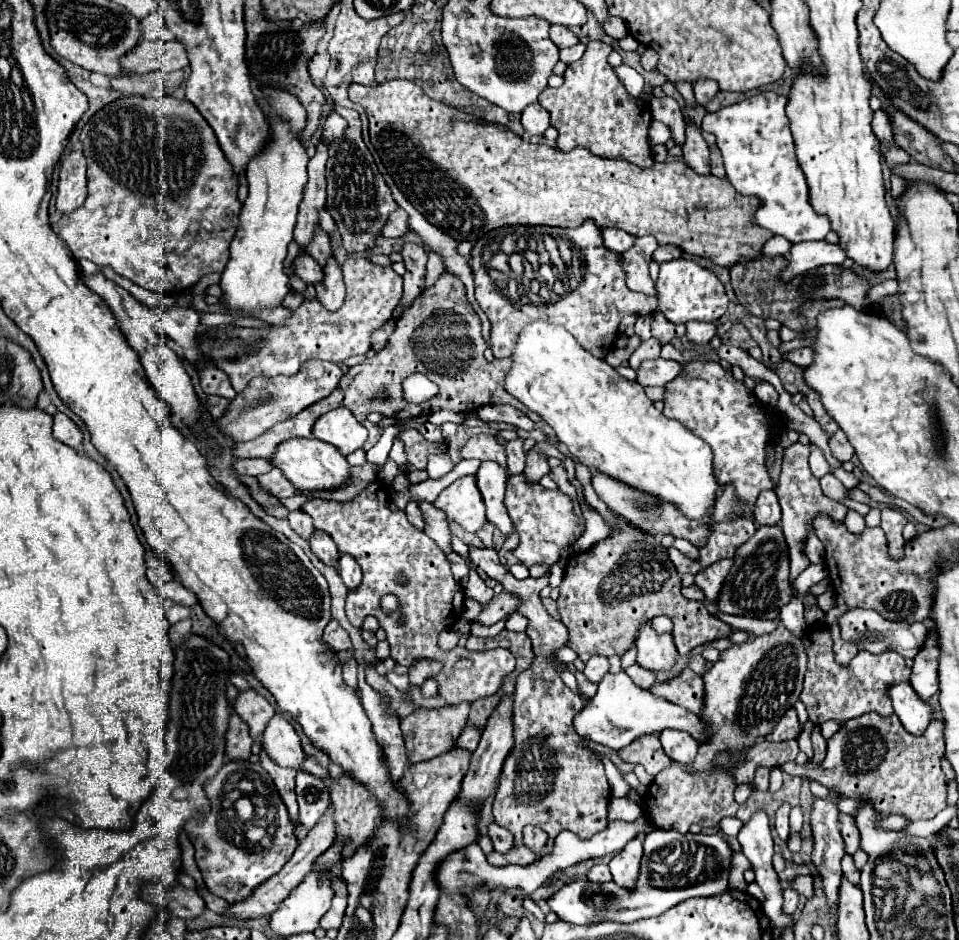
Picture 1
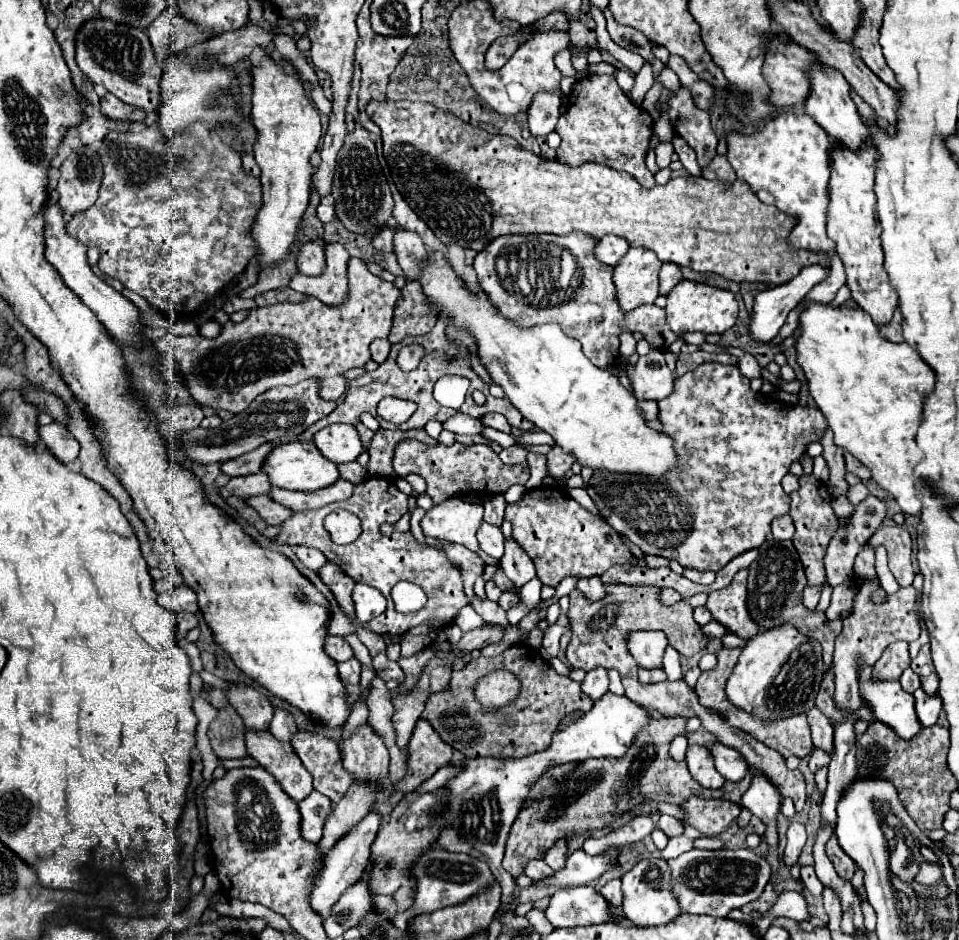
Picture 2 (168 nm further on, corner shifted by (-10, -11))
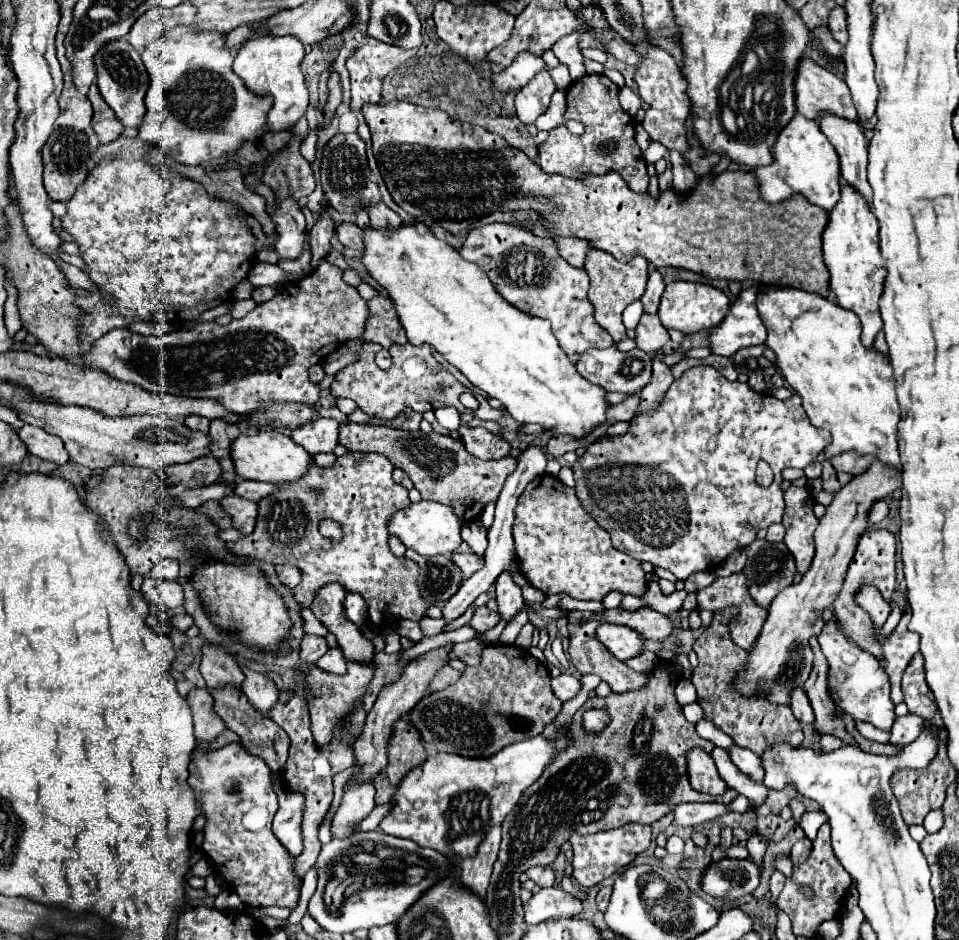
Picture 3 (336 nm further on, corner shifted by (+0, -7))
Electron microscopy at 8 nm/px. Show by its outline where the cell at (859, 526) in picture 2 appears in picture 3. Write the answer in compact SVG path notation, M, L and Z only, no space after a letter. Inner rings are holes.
M876 501L874 505L872 505L872 509L870 509L870 515L868 515L868 523L870 525L876 525L876 523L880 523L882 519L886 519L888 517L888 503L886 501Z

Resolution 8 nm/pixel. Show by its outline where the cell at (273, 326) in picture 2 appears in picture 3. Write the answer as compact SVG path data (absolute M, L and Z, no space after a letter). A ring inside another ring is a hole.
M322 261L322 265L318 265L318 269L304 277L302 281L292 281L292 283L286 283L282 287L282 293L276 295L274 299L266 301L266 303L260 303L254 311L250 311L246 317L242 319L234 319L230 325L222 327L214 321L210 323L198 323L198 325L192 325L190 329L180 329L180 331L172 331L172 333L166 333L162 337L144 337L144 335L138 335L138 333L132 333L128 329L114 329L106 335L102 335L98 341L92 343L90 351L82 357L82 365L84 367L92 367L92 369L100 369L104 373L108 373L110 377L118 379L118 381L128 381L128 383L134 383L134 385L140 385L142 389L146 391L152 391L152 393L170 393L170 395L184 395L184 397L202 397L202 399L216 399L218 403L222 403L228 411L232 413L238 413L238 415L248 415L248 413L254 413L262 407L266 407L268 403L306 403L306 405L314 405L318 401L318 385L314 385L310 379L308 379L308 369L316 363L324 363L324 359L330 355L330 351L334 351L338 347L338 343L346 343L350 339L358 339L364 331L364 325L366 325L366 319L368 319L368 305L366 301L358 295L356 287L350 287L342 281L342 271L326 261Z

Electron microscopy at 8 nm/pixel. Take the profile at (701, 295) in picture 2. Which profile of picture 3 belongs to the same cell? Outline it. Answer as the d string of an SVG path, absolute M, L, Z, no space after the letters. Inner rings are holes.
M674 281L674 283L668 283L662 293L658 317L666 329L676 329L688 335L688 333L698 333L704 329L718 327L726 317L728 307L730 307L730 299L726 297L726 293L722 293L712 285Z

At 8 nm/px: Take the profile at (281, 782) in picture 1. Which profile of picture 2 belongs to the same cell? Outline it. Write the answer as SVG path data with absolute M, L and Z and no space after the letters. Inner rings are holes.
M246 729L246 747L248 753L276 777L284 793L288 793L296 803L312 791L312 777L308 777L308 771L300 765L300 757L296 757L292 745L276 741L272 733Z

